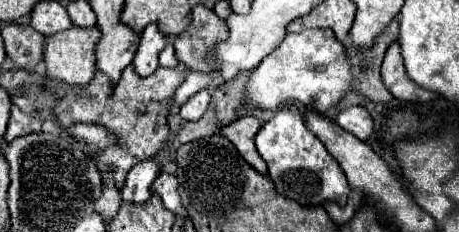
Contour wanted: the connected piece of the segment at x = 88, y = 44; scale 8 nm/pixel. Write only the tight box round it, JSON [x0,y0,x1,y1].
[45,26,101,84]

